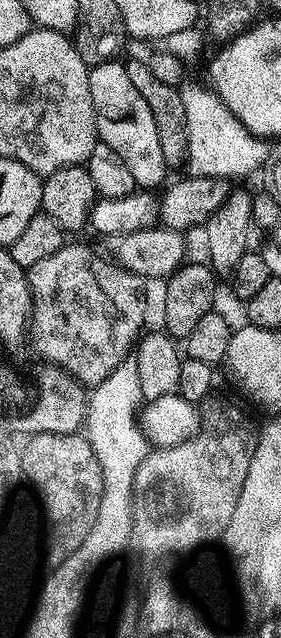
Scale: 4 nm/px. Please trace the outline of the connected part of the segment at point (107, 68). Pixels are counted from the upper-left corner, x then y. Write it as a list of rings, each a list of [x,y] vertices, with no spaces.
[[[119,61],[110,63],[98,63],[96,67],[89,70],[89,97],[93,105],[95,114],[95,133],[98,142],[109,145],[121,161],[125,161],[125,166],[129,168],[129,174],[133,177],[136,188],[155,189],[155,186],[169,174],[169,168],[165,157],[161,157],[161,140],[157,138],[157,125],[153,122],[153,113],[149,110],[149,105],[141,93],[137,93],[133,81],[129,78],[126,66]]]

